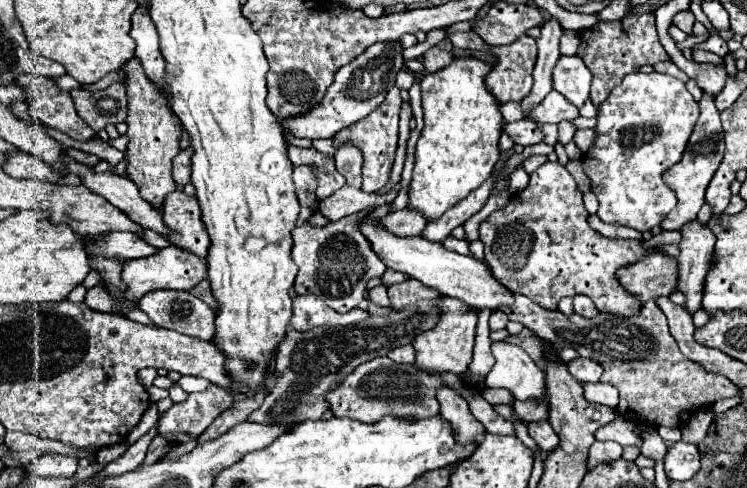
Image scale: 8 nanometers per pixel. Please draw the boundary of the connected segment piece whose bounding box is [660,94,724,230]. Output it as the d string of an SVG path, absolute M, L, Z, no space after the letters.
M704 94L698 104L700 104L700 118L694 126L694 132L690 136L684 158L678 164L674 164L664 176L666 182L672 186L672 190L676 192L676 198L678 198L678 204L674 206L674 210L668 212L666 218L662 220L662 224L660 224L664 230L680 230L686 222L696 218L698 210L704 204L706 188L708 188L708 184L710 184L710 180L712 180L716 168L720 166L722 156L724 156L724 132L722 132L722 126L720 126L720 112L714 106L714 98Z

